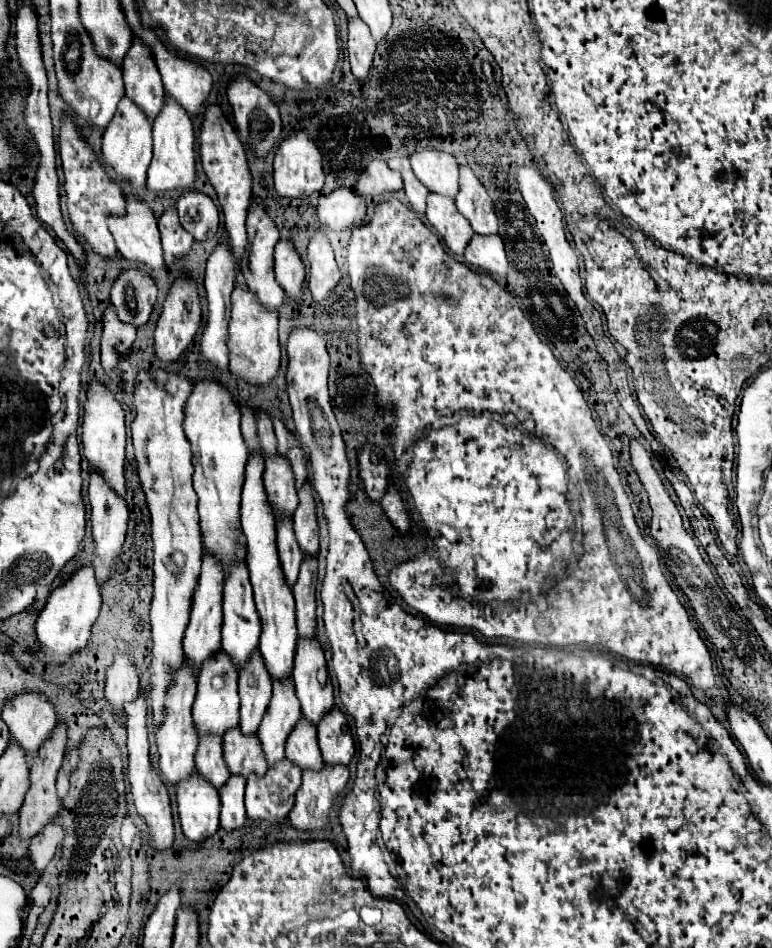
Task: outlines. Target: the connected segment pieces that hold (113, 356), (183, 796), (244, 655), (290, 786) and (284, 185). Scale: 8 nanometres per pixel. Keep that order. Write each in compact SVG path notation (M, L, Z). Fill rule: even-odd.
M112 304L104 310L104 332L102 332L102 366L106 372L110 372L122 354L126 354L132 348L136 328L132 324L124 324L116 316L116 308Z
M192 772L192 780L184 780L176 788L176 800L186 838L200 842L216 834L220 826L220 796L212 784L204 784Z
M232 568L228 572L228 580L224 582L224 624L222 624L222 648L232 656L234 664L238 668L244 666L244 662L250 658L254 648L258 646L262 626L260 626L260 616L254 606L254 596L252 596L252 584L248 578L248 568Z
M288 758L280 760L280 764L276 764L276 768L268 768L268 772L264 776L248 776L248 784L246 784L246 812L248 812L248 816L270 820L270 822L286 818L294 806L300 778L302 778L300 768L296 768L296 764L288 764Z
M296 132L280 142L278 152L274 156L274 186L280 196L288 198L306 198L324 186L322 156L312 136L308 136L306 132Z

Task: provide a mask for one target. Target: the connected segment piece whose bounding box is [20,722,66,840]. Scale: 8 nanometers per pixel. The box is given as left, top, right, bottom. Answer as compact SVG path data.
M56 724L56 728L52 730L52 740L48 740L48 744L40 746L40 752L36 756L36 764L32 764L30 768L30 790L24 798L24 804L20 808L20 838L30 840L32 836L36 836L48 822L56 820L58 812L60 812L60 798L56 796L56 774L58 768L62 764L64 758L64 748L66 748L66 724Z

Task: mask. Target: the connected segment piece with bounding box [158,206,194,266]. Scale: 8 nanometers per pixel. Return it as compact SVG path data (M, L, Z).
M170 206L162 212L158 220L160 236L162 236L162 250L164 250L164 260L168 266L172 266L178 258L186 256L194 244L194 238L182 228L178 216L176 216L176 206Z

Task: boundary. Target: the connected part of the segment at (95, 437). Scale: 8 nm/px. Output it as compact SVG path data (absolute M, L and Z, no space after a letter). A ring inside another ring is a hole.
M94 376L88 380L86 402L84 402L84 420L82 420L82 440L84 440L84 458L120 492L126 494L124 488L124 446L126 446L126 428L124 428L124 410L122 404L114 398L110 388L96 380Z

